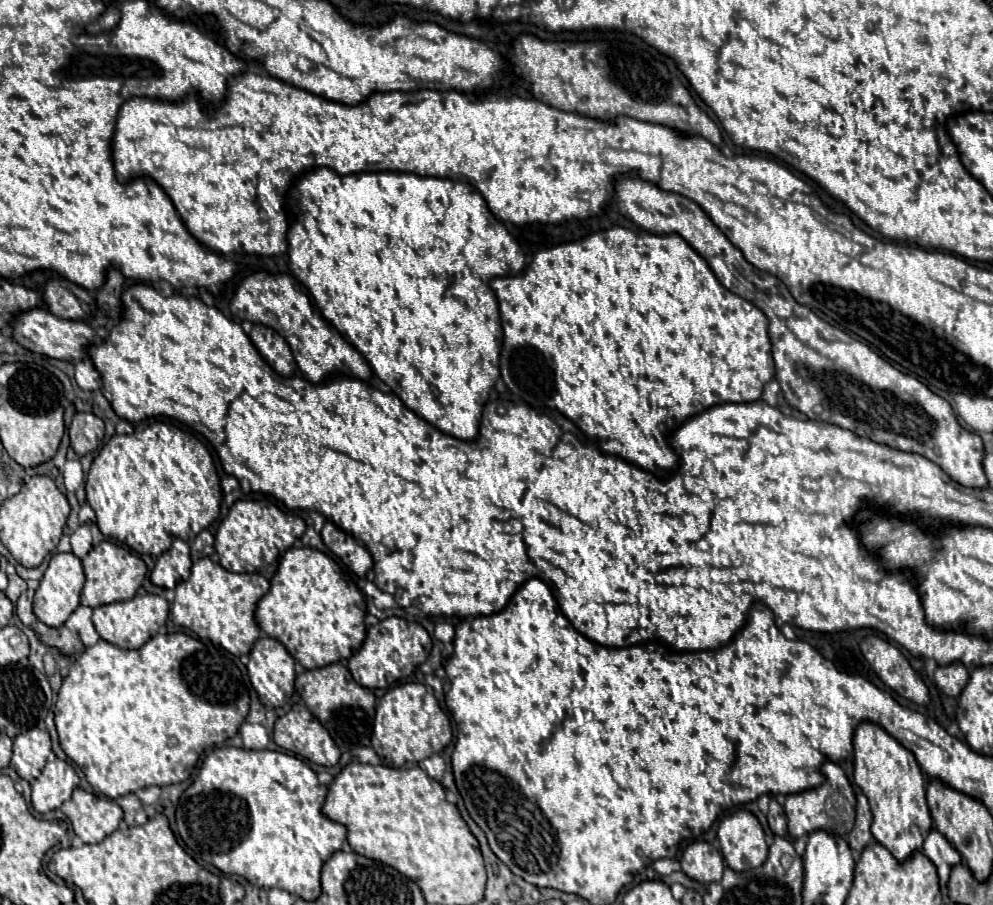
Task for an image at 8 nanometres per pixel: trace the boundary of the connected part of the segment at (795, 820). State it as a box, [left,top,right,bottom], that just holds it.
[784,762,856,838]

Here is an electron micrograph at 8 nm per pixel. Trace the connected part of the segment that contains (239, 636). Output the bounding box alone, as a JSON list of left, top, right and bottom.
[170,558,270,656]

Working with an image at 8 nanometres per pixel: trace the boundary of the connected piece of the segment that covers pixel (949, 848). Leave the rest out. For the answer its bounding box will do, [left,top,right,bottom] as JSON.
[922,828,962,888]

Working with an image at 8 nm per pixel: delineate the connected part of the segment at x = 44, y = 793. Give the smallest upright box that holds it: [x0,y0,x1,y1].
[32,758,78,814]

